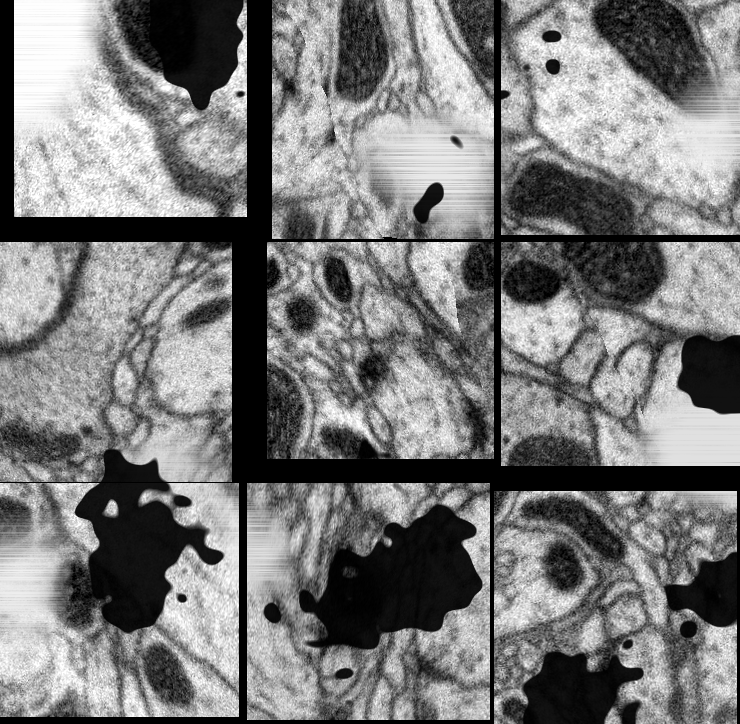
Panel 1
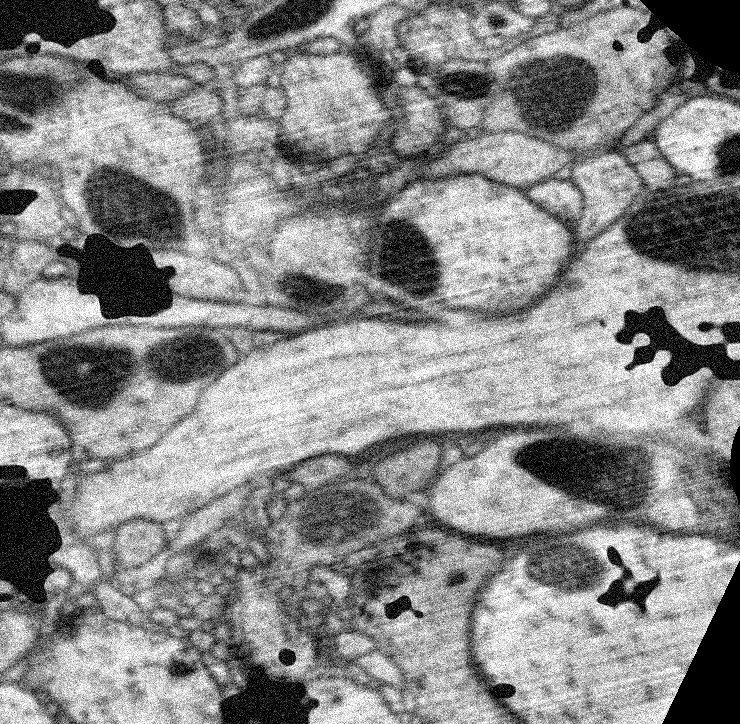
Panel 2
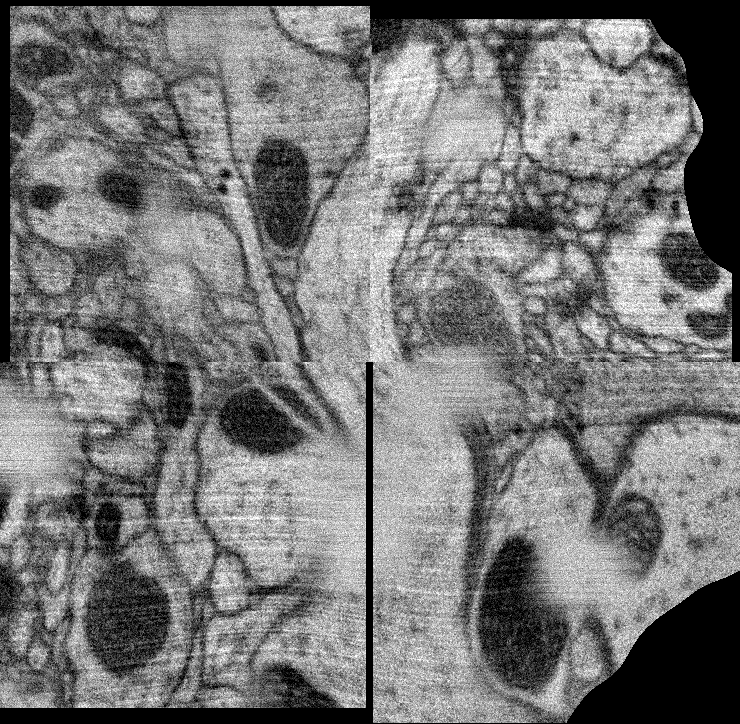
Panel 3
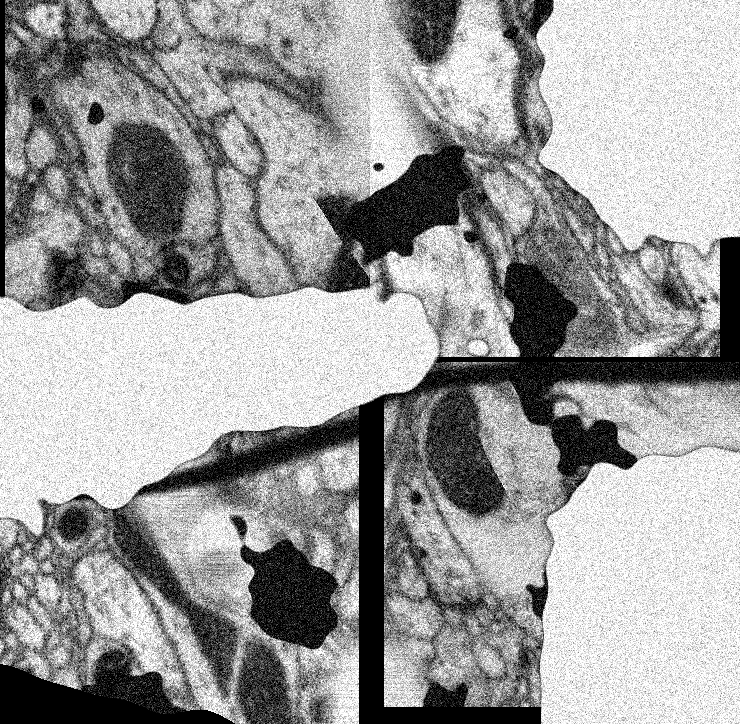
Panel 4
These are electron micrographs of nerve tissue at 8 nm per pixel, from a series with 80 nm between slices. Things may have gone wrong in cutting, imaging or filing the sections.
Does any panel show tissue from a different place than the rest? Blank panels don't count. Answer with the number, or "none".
none

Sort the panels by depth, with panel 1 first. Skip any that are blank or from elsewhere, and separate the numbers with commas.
1, 2, 3, 4

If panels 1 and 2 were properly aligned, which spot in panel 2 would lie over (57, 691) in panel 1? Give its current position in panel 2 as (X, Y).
(203, 232)

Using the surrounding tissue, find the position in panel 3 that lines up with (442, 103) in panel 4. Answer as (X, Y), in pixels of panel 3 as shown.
(508, 512)

